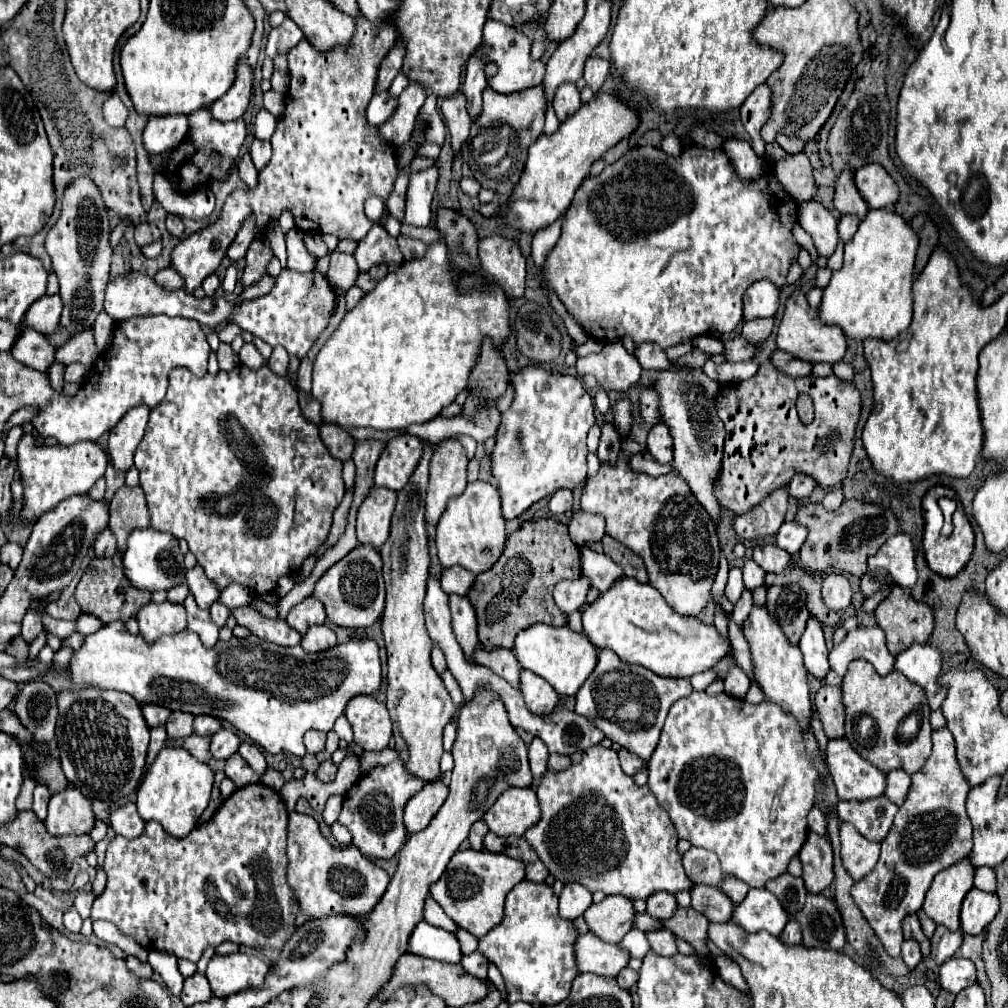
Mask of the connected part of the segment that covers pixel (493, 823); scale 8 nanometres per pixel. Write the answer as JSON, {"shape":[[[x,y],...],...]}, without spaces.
{"shape":[[[508,789],[502,793],[488,813],[484,815],[486,825],[500,837],[522,837],[530,825],[534,825],[540,817],[540,803],[536,791],[532,789]]]}

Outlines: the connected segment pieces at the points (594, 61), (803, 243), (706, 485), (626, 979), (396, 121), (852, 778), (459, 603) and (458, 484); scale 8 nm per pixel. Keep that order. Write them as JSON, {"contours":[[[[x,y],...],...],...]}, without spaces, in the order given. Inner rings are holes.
{"contours":[[[[588,57],[586,65],[584,65],[584,81],[586,81],[586,85],[594,93],[598,93],[604,79],[606,79],[606,75],[608,75],[608,71],[610,71],[610,61],[600,59],[600,57]]],[[[796,222],[794,226],[792,232],[795,240],[802,248],[808,250],[812,263],[814,264],[819,255],[813,244],[812,238],[802,229],[802,227],[800,227],[798,222]]],[[[688,367],[680,373],[660,371],[658,379],[654,381],[654,389],[660,393],[664,423],[670,427],[670,435],[674,441],[672,467],[688,483],[698,503],[702,503],[704,509],[710,513],[710,517],[716,521],[720,515],[720,505],[712,493],[712,483],[714,477],[718,475],[724,445],[724,425],[716,415],[718,383],[706,377],[702,369]]],[[[626,967],[626,969],[622,969],[622,971],[618,973],[616,981],[618,981],[618,985],[620,985],[622,989],[630,989],[630,987],[632,987],[632,985],[638,981],[638,973]]],[[[410,83],[398,97],[398,105],[394,109],[394,113],[378,127],[382,133],[382,139],[386,137],[386,143],[390,145],[402,145],[412,129],[414,129],[414,119],[416,119],[416,113],[418,109],[422,107],[426,99],[426,93],[422,91],[420,85],[414,85]]],[[[846,739],[828,741],[826,763],[834,779],[838,799],[866,801],[882,795],[886,773],[874,769],[870,761],[864,761]]],[[[448,595],[450,613],[452,613],[452,629],[458,637],[458,643],[462,645],[466,657],[472,659],[474,649],[478,647],[478,635],[476,635],[476,617],[470,601],[466,601],[464,595]]],[[[454,439],[438,443],[430,461],[430,483],[426,495],[426,523],[436,527],[450,499],[466,489],[468,457],[464,447]]]]}

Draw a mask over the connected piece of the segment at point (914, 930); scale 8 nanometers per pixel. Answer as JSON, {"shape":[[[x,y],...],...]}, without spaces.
{"shape":[[[910,915],[904,919],[902,923],[902,931],[904,931],[904,939],[914,939],[920,943],[920,949],[922,949],[922,955],[924,959],[930,955],[930,939],[924,937],[922,929],[920,929],[920,923],[918,923],[918,917],[916,915]]]}

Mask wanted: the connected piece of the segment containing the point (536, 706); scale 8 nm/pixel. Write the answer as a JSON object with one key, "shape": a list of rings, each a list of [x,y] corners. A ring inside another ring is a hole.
{"shape":[[[526,669],[520,671],[520,693],[532,715],[548,715],[558,705],[558,693],[554,687]]]}

